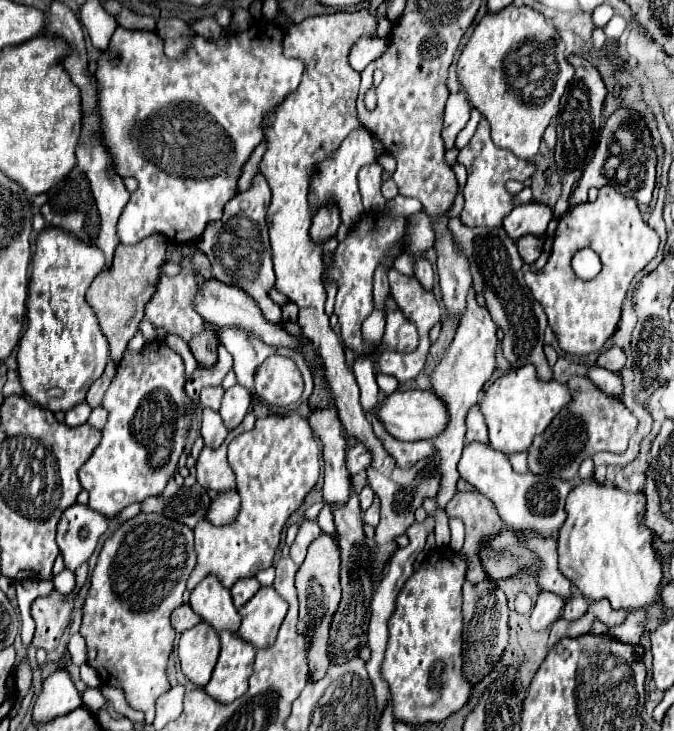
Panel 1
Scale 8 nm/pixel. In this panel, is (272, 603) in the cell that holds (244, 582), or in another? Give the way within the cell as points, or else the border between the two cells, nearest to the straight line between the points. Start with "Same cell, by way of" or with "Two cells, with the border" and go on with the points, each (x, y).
Two cells, with the border (238, 610), (241, 607), (244, 607), (245, 603), (248, 603), (249, 599), (252, 599), (253, 595), (256, 595), (258, 588), (261, 588), (262, 586)

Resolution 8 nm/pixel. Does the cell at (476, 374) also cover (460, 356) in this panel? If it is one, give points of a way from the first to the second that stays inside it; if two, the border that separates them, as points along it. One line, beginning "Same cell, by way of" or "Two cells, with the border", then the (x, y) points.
Same cell, by way of (464, 369)

